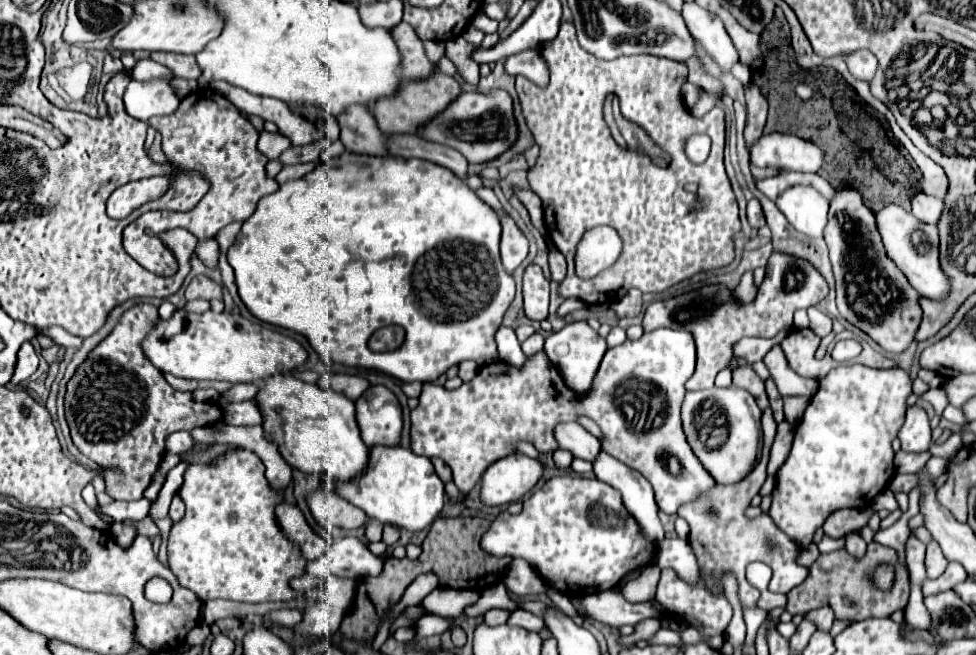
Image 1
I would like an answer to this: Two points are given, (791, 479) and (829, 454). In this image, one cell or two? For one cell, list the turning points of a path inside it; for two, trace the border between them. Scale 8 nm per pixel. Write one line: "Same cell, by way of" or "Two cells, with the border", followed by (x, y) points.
Same cell, by way of (813, 467)

